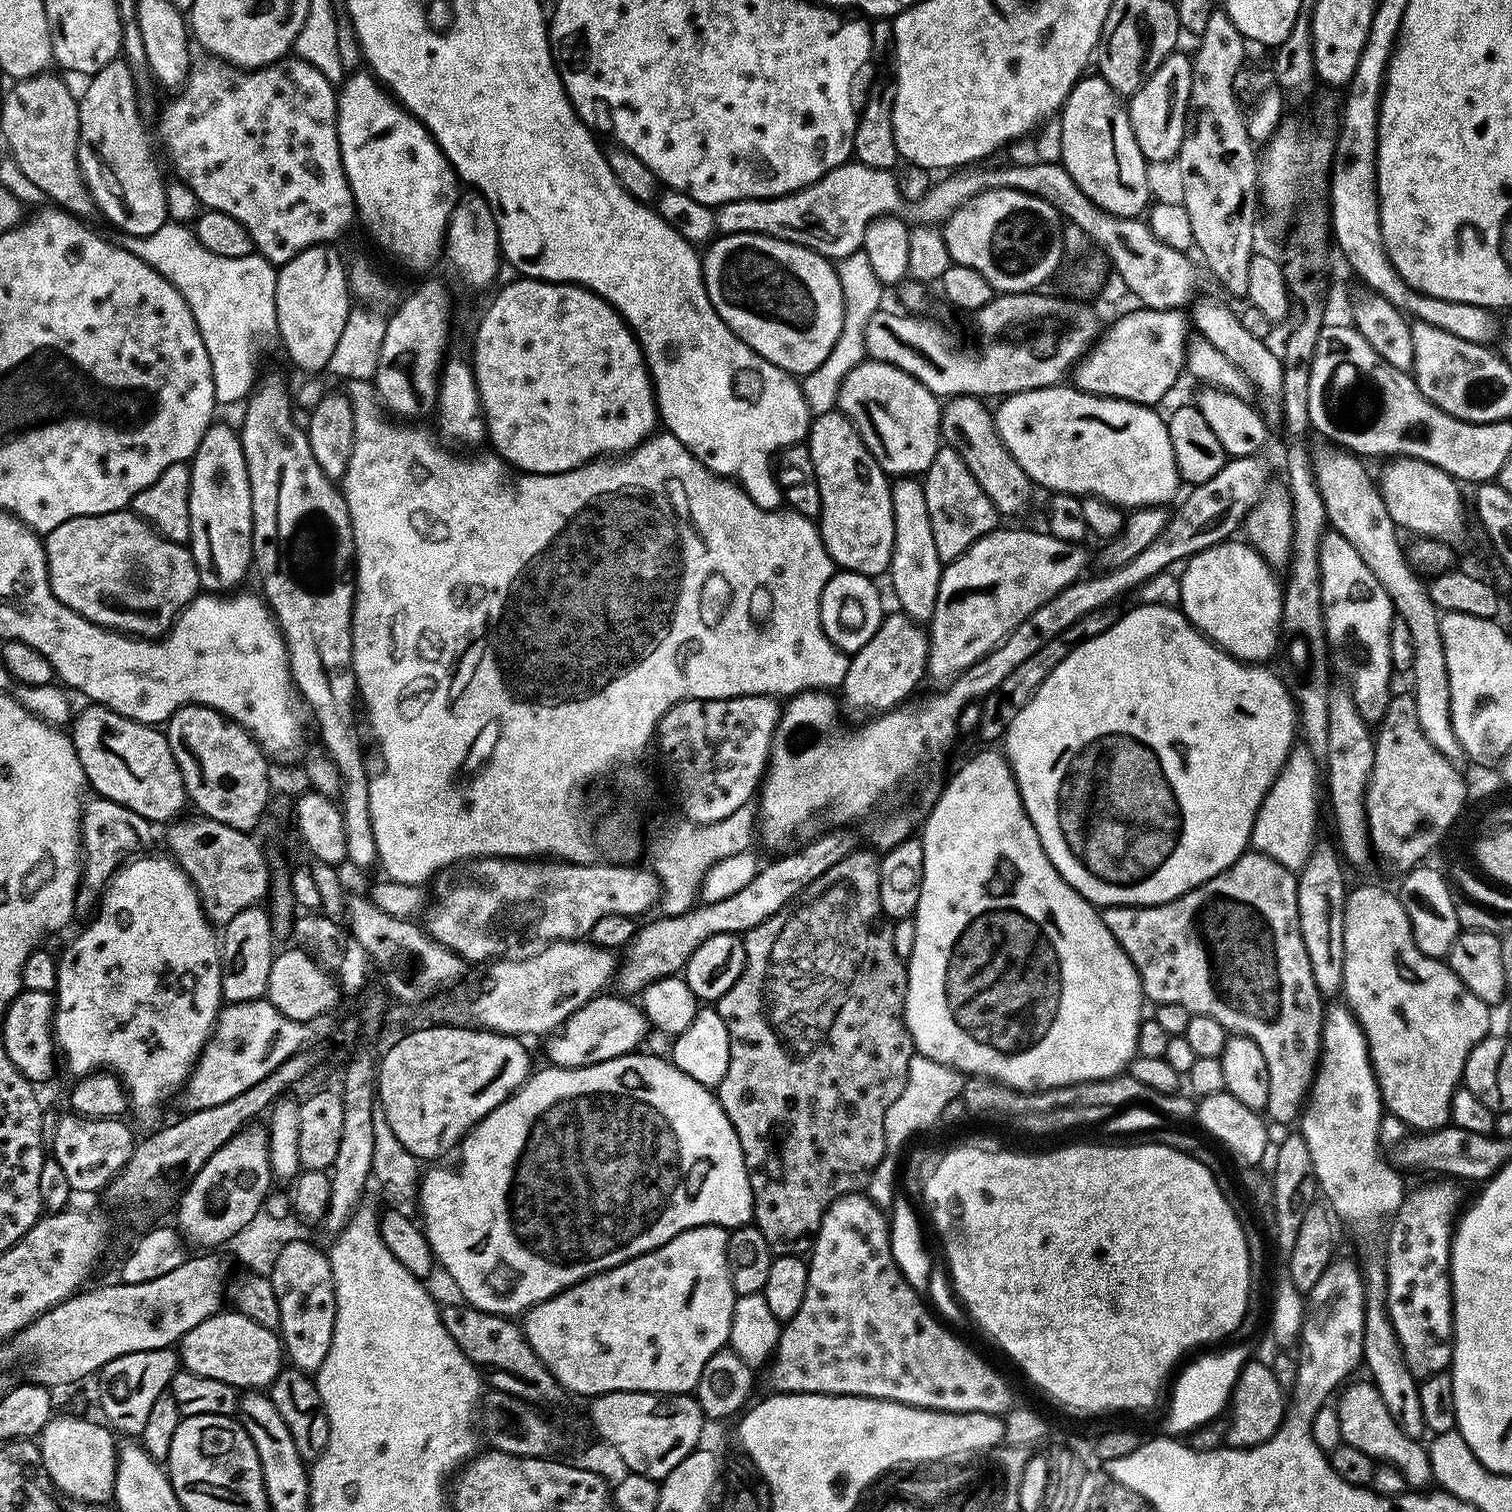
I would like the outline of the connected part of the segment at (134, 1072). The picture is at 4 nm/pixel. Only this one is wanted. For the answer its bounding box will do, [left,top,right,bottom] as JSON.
[54,854,222,1130]

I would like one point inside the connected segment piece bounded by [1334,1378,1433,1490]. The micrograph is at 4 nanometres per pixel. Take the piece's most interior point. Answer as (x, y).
(1366, 1424)

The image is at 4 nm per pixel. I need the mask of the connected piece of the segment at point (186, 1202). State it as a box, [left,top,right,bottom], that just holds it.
[177,1122,273,1247]

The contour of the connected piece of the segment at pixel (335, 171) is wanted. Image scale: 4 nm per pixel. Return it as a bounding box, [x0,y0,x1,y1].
[160,58,356,266]

